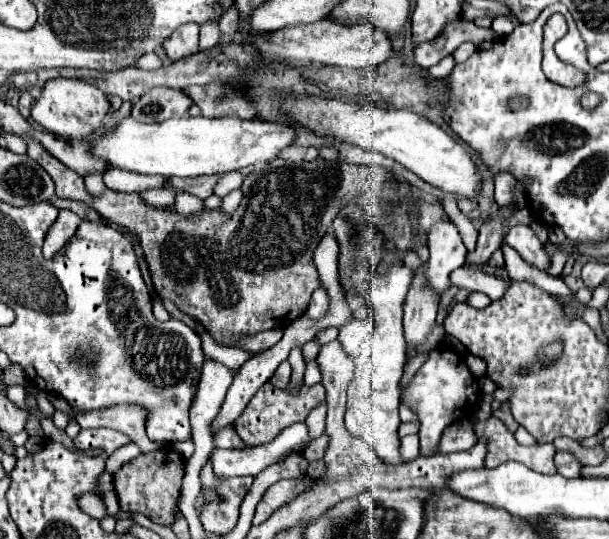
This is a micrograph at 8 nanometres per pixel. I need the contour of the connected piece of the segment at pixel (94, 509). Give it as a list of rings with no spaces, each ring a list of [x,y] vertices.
[[[82,493],[82,495],[78,497],[78,505],[80,505],[80,509],[82,509],[84,513],[88,513],[88,515],[94,517],[94,519],[102,519],[102,517],[108,515],[102,499],[100,499],[96,493]]]

